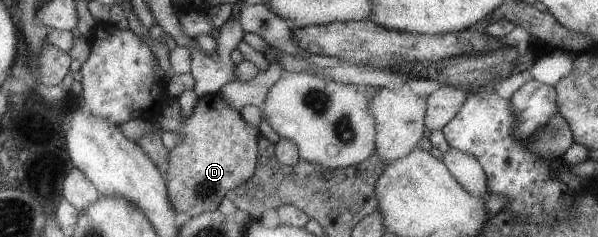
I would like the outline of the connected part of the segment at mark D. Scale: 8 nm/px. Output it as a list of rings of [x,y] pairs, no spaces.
[[[218,94],[198,97],[192,114],[186,119],[182,118],[176,99],[172,96],[168,100],[157,121],[163,132],[178,132],[184,136],[184,140],[169,152],[166,182],[174,212],[195,217],[219,210],[218,206],[229,191],[254,176],[260,130],[246,123],[240,112],[230,108],[230,104],[226,104]]]

